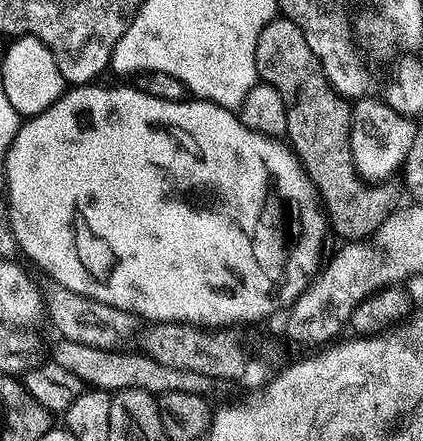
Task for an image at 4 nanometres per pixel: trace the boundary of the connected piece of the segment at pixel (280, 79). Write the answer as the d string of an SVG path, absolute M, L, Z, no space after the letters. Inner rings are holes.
M276 16L276 18L269 24L265 24L265 28L261 28L261 36L257 36L257 52L255 53L255 73L262 81L267 82L273 88L277 88L277 92L281 92L281 100L287 106L287 132L286 137L289 139L291 148L299 156L299 161L302 162L303 167L306 168L308 176L311 178L311 182L314 183L319 189L321 201L327 211L329 219L329 226L332 231L335 230L343 237L344 243L358 242L360 240L370 239L371 235L379 229L379 225L387 219L390 214L396 209L397 203L395 203L395 190L391 186L375 186L379 184L372 184L370 181L364 179L363 175L356 172L355 161L351 155L351 108L352 103L348 101L342 94L331 86L331 81L327 78L325 72L317 56L313 54L313 48L309 48L309 44L305 44L305 36L301 32L301 28L297 28L297 24L293 24L293 20L284 18L282 16Z

